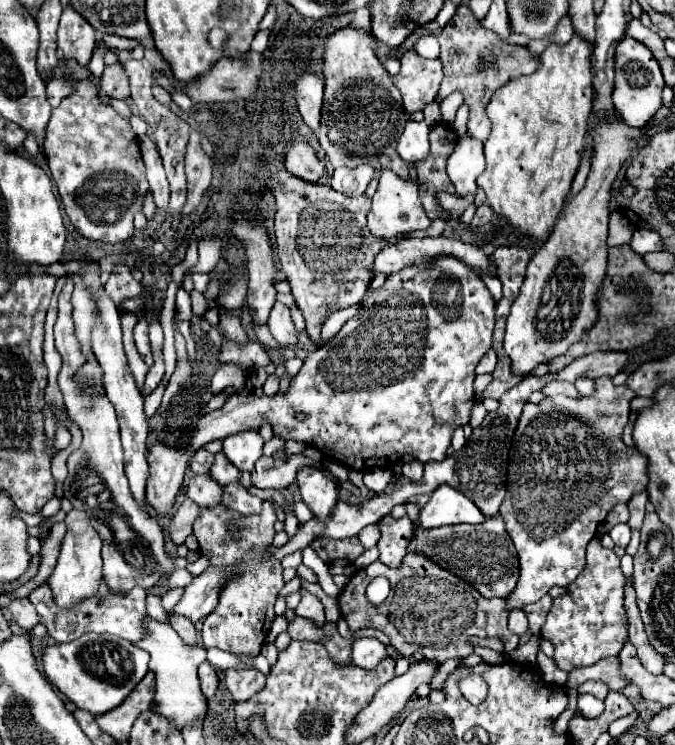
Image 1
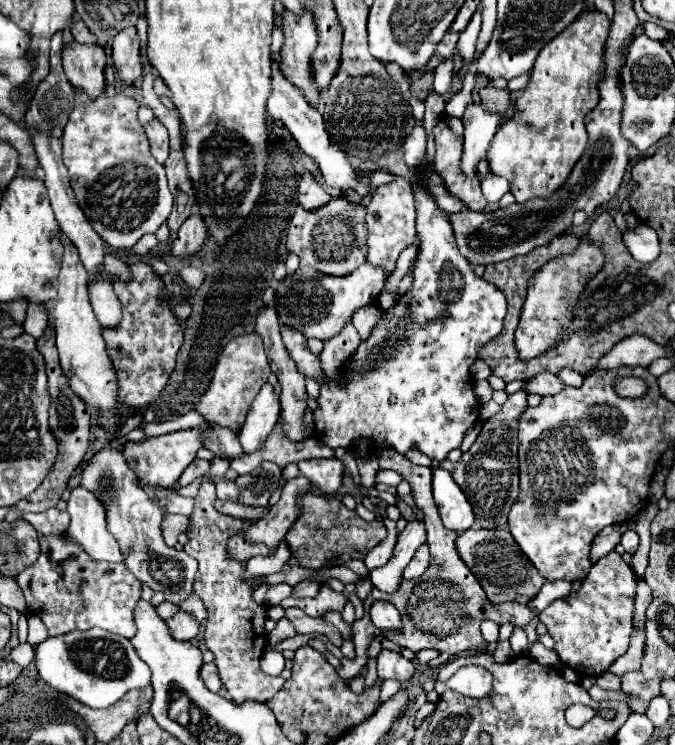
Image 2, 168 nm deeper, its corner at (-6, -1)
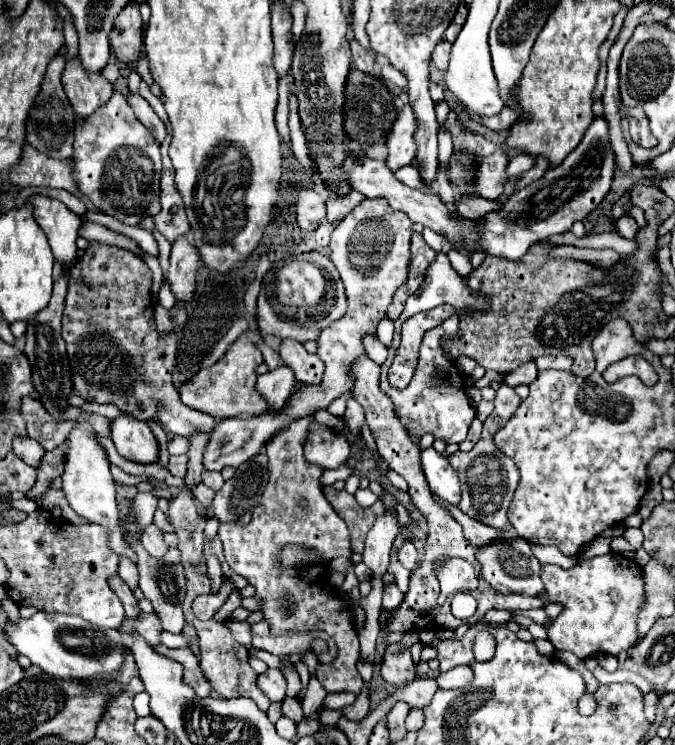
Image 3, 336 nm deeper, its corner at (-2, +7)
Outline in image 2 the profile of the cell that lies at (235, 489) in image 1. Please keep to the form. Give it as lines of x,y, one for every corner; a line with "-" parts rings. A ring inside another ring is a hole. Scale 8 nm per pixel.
220,478
218,482
216,482
216,496
220,498
220,500
236,500
238,498
238,492
240,492
240,488
232,482
232,480
224,480
224,478

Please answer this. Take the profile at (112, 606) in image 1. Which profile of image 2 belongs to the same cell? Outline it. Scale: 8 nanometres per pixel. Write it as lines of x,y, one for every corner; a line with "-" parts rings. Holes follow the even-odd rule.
40,534
40,556
36,558
32,566
24,568
16,576
16,582
26,598
28,612
38,616
46,624
50,636
60,636
72,630
88,630
94,626
120,634
124,638
132,638
136,634
136,624
132,614
134,614
136,602
140,600
142,582
134,578
124,564
88,560
88,554
84,552
84,548
80,548
80,544
72,544
72,540
68,540
68,534
48,534
48,536

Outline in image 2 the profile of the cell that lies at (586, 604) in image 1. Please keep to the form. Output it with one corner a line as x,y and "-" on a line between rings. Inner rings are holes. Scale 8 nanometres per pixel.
612,550
590,568
580,590
572,590
566,598
554,600
538,614
548,626
548,634
556,642
554,650
566,666
574,668
582,676
600,676
628,650
630,634
634,630
632,618
636,584
638,578
634,570
618,552

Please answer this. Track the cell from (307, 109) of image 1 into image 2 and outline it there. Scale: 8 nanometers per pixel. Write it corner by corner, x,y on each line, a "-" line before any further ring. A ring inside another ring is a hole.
306,8
304,14
296,16
294,12
282,12
282,32
284,46
280,50
282,56
282,72
284,76
298,86
306,100
316,106
320,102
320,92
316,82
312,80
310,56
316,50
316,26
312,20
312,12

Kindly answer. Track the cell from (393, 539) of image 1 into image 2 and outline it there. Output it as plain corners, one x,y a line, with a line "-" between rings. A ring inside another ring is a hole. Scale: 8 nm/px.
422,544
418,550
416,550
416,554
414,554
414,558
410,560
410,564
406,566
406,570
404,570
404,578
418,578
418,576
422,576
424,574
424,570
428,568
428,564
430,564
430,554
428,554
428,544

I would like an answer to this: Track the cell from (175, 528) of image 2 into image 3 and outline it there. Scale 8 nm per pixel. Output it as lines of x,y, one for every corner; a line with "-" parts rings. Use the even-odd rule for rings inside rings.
154,522
150,526
146,526
146,530
142,534
142,544
156,558
162,558
164,552
168,550
168,546
164,542
164,530
160,530

